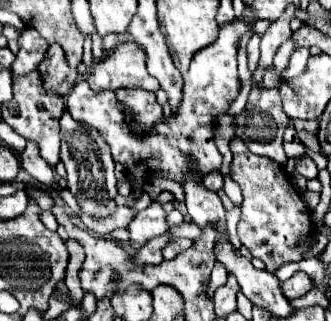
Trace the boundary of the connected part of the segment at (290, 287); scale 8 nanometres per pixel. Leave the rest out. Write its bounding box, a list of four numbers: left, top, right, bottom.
[282,271,314,299]

